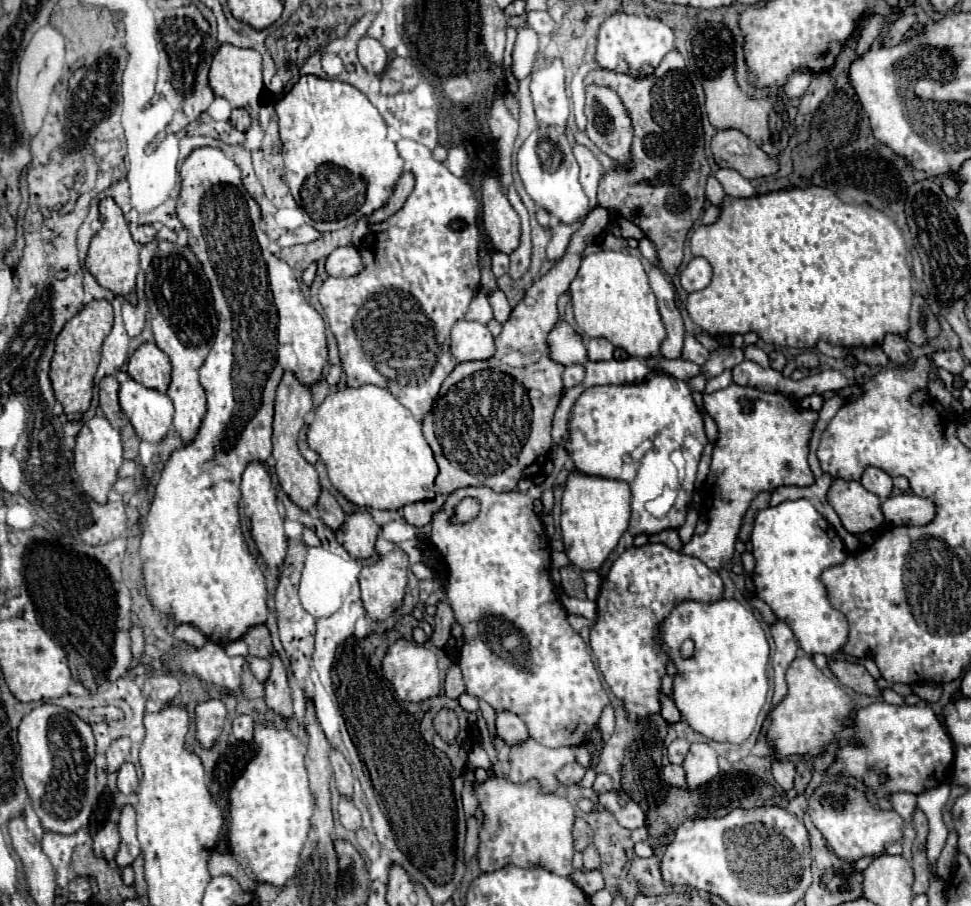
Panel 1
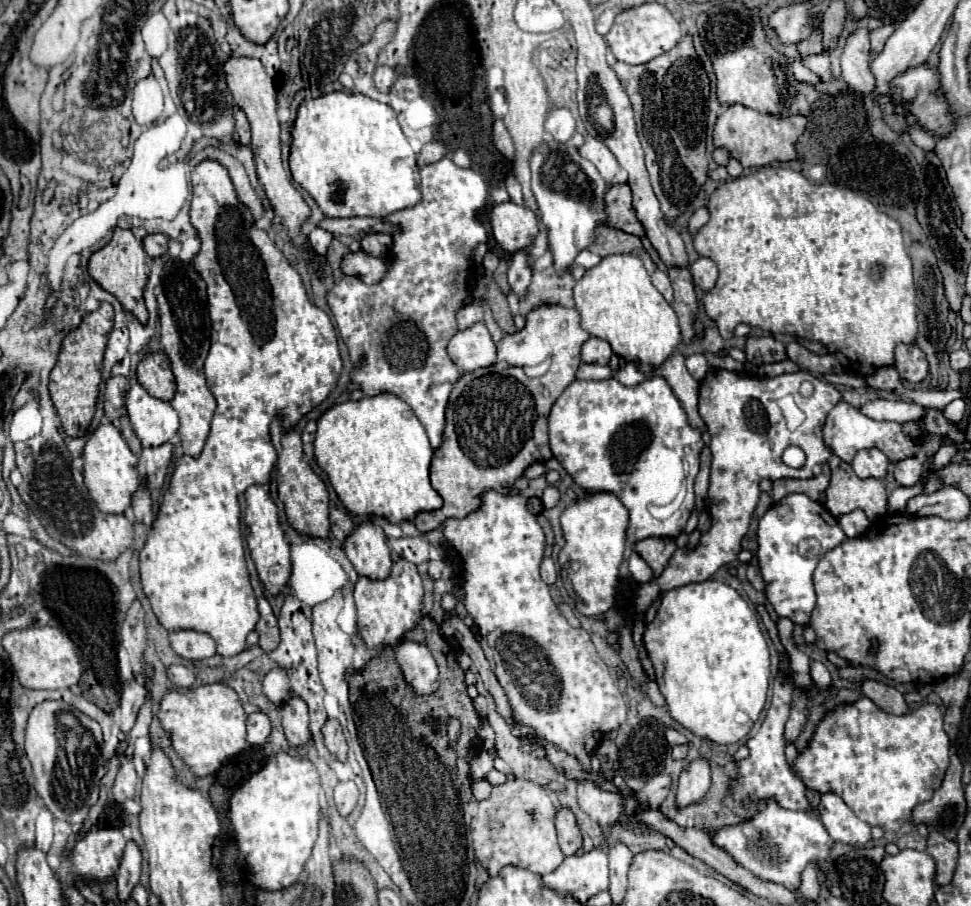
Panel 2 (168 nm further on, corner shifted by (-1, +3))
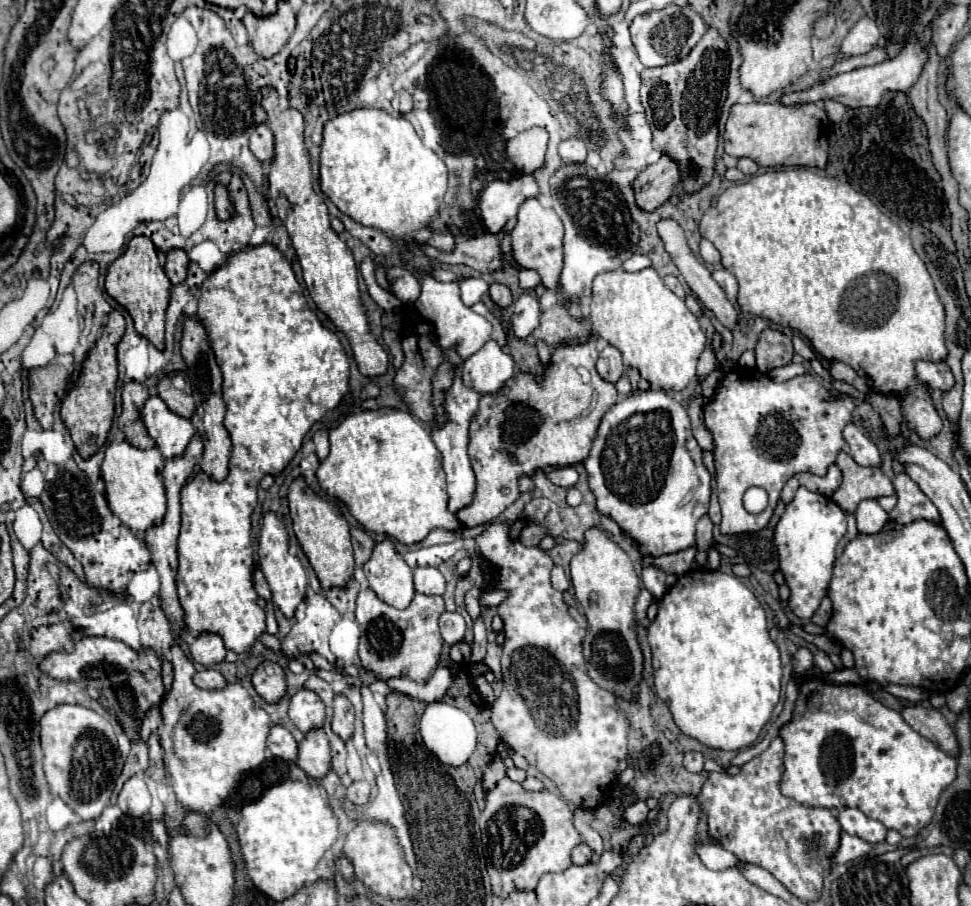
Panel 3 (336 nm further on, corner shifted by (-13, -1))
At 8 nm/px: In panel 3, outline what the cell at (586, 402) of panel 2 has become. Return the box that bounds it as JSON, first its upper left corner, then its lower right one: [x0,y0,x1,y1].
[582,390,710,556]

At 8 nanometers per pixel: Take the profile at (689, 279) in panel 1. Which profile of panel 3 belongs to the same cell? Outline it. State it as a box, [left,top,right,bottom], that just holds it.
[712,268,738,302]

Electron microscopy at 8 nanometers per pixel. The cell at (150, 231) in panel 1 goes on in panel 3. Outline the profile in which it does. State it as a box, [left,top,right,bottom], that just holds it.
[164,250,188,286]

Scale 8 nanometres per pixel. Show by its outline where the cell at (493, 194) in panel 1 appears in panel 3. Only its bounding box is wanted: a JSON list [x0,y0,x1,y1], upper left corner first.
[510,198,564,290]

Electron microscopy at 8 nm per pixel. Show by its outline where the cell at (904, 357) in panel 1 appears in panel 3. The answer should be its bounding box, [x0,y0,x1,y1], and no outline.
[916,362,954,392]

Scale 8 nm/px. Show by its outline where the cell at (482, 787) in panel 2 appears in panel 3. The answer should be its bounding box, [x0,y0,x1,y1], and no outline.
[482,756,506,792]

